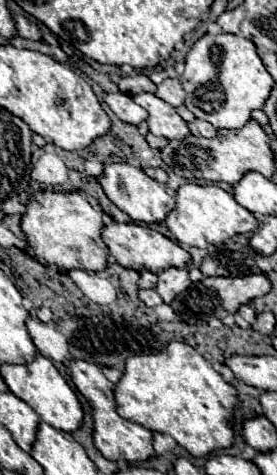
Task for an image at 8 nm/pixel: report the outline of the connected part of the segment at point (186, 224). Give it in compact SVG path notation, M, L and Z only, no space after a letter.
M183 184L183 186L179 186L175 200L177 200L177 206L175 206L175 210L171 210L167 214L165 224L167 224L169 232L173 234L173 238L181 244L205 248L209 242L219 244L235 234L253 232L259 226L255 216L249 210L245 210L243 206L239 206L235 202L235 198L219 186Z

